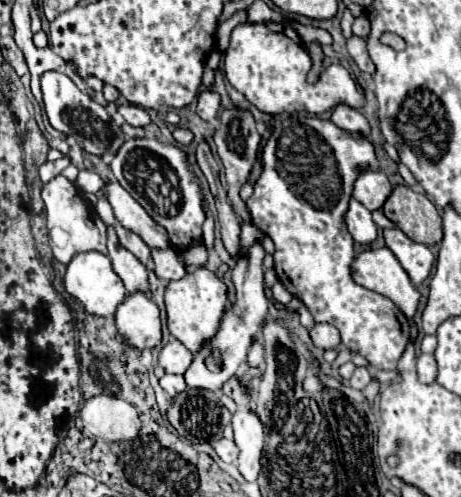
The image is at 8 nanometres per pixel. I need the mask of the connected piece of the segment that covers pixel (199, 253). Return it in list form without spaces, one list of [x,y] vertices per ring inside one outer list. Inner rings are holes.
[[[204,245],[191,247],[183,253],[185,267],[202,267],[207,264],[208,251]]]

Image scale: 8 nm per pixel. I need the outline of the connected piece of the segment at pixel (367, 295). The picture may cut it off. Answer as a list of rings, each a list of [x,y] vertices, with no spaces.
[[[282,114],[276,116],[276,124],[270,140],[262,150],[264,172],[254,184],[254,194],[246,200],[252,224],[272,238],[274,250],[274,272],[284,288],[306,304],[316,322],[328,322],[338,328],[342,344],[352,352],[364,356],[376,370],[396,370],[398,360],[410,342],[408,318],[400,308],[378,292],[366,290],[352,282],[350,262],[354,258],[354,240],[346,230],[344,214],[352,196],[352,184],[364,170],[378,168],[374,146],[358,132],[346,132],[332,120],[322,120],[310,114]]]

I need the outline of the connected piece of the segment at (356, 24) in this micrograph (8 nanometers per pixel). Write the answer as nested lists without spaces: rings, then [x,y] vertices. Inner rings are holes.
[[[366,16],[355,18],[352,25],[352,33],[367,41],[370,32],[370,21]]]

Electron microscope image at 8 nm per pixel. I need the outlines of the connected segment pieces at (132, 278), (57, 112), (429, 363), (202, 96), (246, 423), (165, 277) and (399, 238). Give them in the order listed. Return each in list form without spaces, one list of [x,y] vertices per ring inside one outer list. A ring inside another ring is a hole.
[[[108,226],[108,256],[112,260],[114,272],[120,276],[128,294],[134,294],[134,292],[148,294],[150,292],[148,270],[140,264],[140,260],[134,254],[130,254],[118,244],[118,238],[112,226]]]
[[[54,70],[44,72],[42,94],[44,94],[44,108],[50,124],[62,134],[72,134],[88,154],[94,156],[104,156],[108,152],[116,154],[118,148],[126,142],[126,134],[120,128],[116,128],[116,124],[112,124],[112,118],[106,112],[106,108],[94,102],[86,92],[82,92],[66,74]]]
[[[420,354],[418,356],[418,380],[424,384],[434,382],[438,376],[434,354]]]
[[[204,90],[198,94],[196,112],[202,120],[214,120],[220,110],[220,94],[214,90]]]
[[[242,410],[232,418],[234,444],[238,446],[238,470],[244,478],[256,480],[260,474],[260,458],[264,450],[262,422],[250,410]]]
[[[154,248],[152,258],[154,258],[155,264],[154,272],[160,280],[166,282],[179,280],[186,274],[186,269],[178,261],[174,249],[160,250],[160,248]]]
[[[386,228],[384,242],[386,242],[386,248],[392,250],[396,260],[400,262],[400,266],[406,270],[406,274],[416,286],[430,276],[436,256],[426,244],[418,244],[410,240],[400,228]]]

